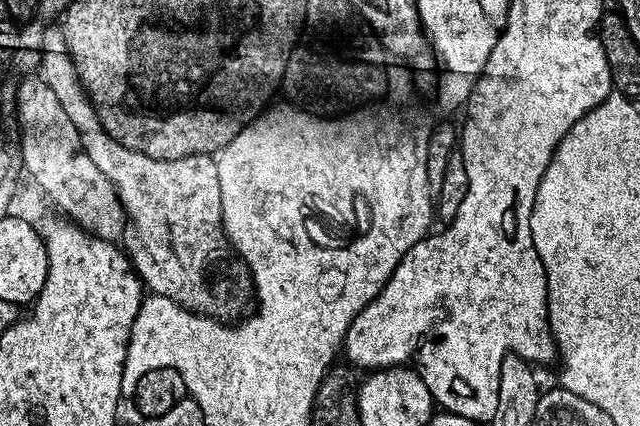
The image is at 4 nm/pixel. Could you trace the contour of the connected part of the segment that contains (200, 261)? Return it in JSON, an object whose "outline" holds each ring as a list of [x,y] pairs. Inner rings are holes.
{"outline":[[[48,27],[43,33],[43,47],[41,49],[41,59],[39,61],[38,71],[41,78],[49,86],[49,90],[53,90],[53,94],[57,94],[57,102],[61,102],[61,107],[65,109],[65,114],[69,114],[69,122],[73,122],[73,126],[77,126],[79,137],[81,138],[81,146],[83,152],[89,154],[97,170],[101,170],[101,174],[105,174],[105,178],[109,178],[109,182],[115,188],[115,193],[119,195],[119,201],[123,203],[123,211],[126,219],[129,221],[129,228],[135,231],[135,245],[129,248],[129,259],[135,265],[135,270],[139,274],[139,279],[154,295],[164,296],[173,302],[177,302],[181,307],[188,308],[191,312],[198,312],[200,316],[210,316],[213,320],[220,322],[231,322],[234,316],[242,317],[244,315],[243,307],[253,300],[253,277],[250,267],[242,259],[226,260],[223,257],[223,240],[225,244],[225,233],[223,231],[223,207],[221,206],[221,178],[217,178],[217,166],[215,165],[216,157],[214,155],[202,156],[201,154],[193,154],[185,158],[173,158],[172,160],[162,160],[161,158],[149,158],[149,154],[141,154],[137,150],[129,150],[129,146],[125,146],[121,142],[117,142],[103,128],[103,123],[99,117],[99,109],[91,102],[90,96],[87,95],[86,88],[83,87],[83,79],[79,77],[79,69],[71,60],[71,55],[67,53],[67,43],[63,37],[62,31],[58,27]]]}

